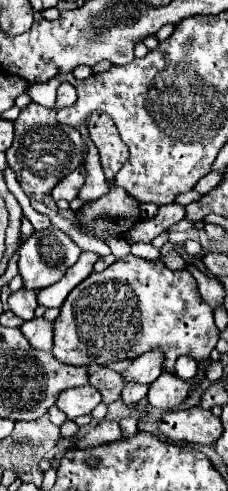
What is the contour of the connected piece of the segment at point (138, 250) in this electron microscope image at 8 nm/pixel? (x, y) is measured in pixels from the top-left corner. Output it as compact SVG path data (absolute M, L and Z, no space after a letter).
M144 242L134 244L130 252L132 252L134 256L138 256L138 258L146 258L146 260L156 260L158 254L160 254L152 244L144 244Z

